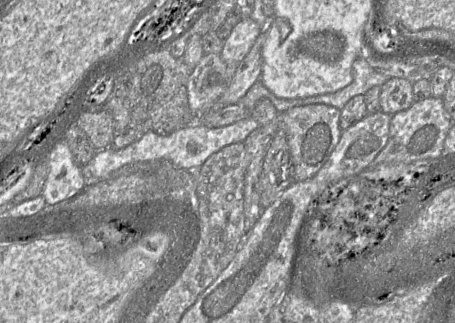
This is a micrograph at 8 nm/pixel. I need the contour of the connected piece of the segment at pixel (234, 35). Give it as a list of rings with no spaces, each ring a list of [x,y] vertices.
[[[242,18],[224,40],[220,53],[222,60],[226,64],[239,64],[248,54],[260,33],[261,27],[253,19]]]

